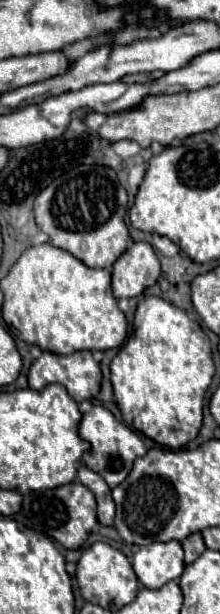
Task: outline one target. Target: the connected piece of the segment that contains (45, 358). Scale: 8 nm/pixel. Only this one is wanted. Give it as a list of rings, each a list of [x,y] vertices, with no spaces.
[[[44,351],[28,371],[28,385],[32,389],[60,383],[76,403],[96,397],[100,391],[100,379],[100,365],[94,361],[90,351],[76,351],[72,355]]]

